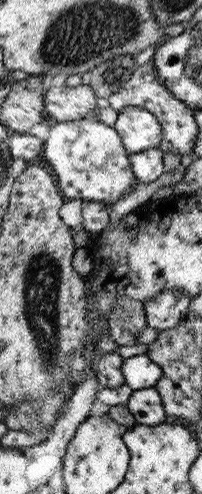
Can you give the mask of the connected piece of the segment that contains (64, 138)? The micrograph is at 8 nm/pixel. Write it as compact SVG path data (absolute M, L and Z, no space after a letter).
M86 117L69 122L48 121L49 136L44 141L44 155L60 181L61 192L66 198L115 204L131 186L131 158L123 148L123 138L115 128L103 121Z

